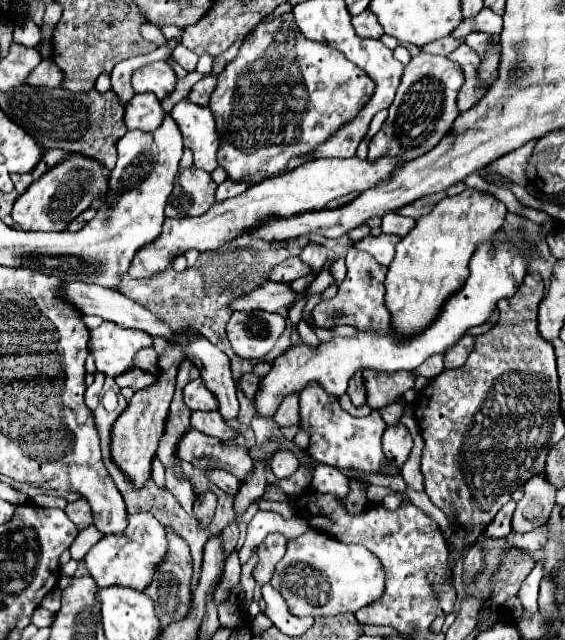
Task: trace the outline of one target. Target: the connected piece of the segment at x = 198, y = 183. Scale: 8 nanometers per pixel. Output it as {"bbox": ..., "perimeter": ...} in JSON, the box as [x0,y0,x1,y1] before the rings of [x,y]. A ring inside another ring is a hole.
{"bbox":[166,168,218,218],"perimeter":[[[198,168],[180,170],[176,176],[174,192],[168,198],[166,216],[184,218],[184,216],[204,214],[214,204],[216,186],[218,184],[204,170]]]}

